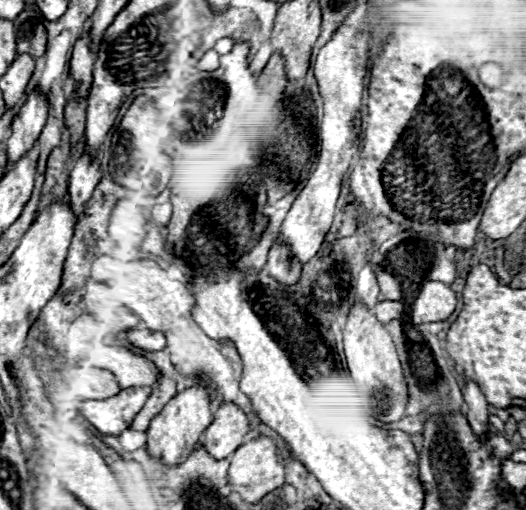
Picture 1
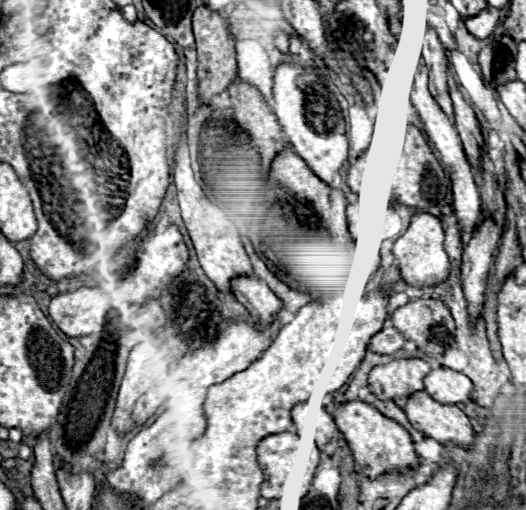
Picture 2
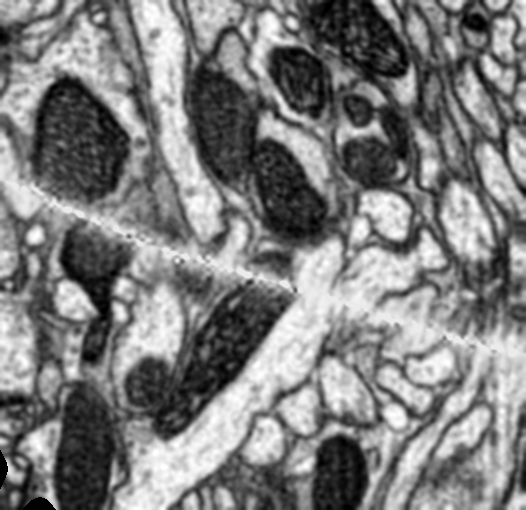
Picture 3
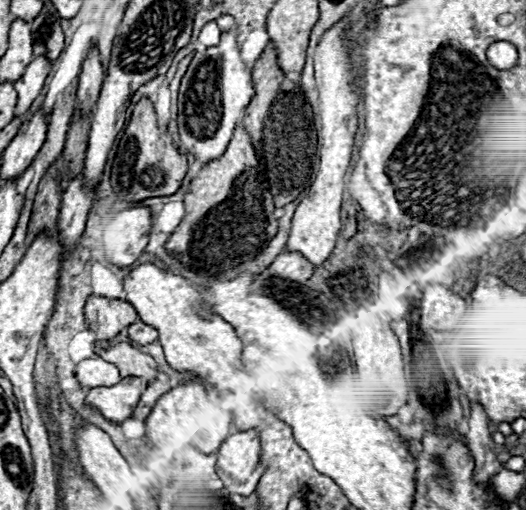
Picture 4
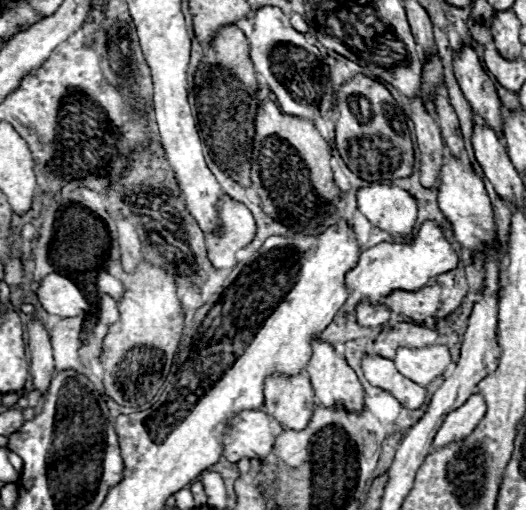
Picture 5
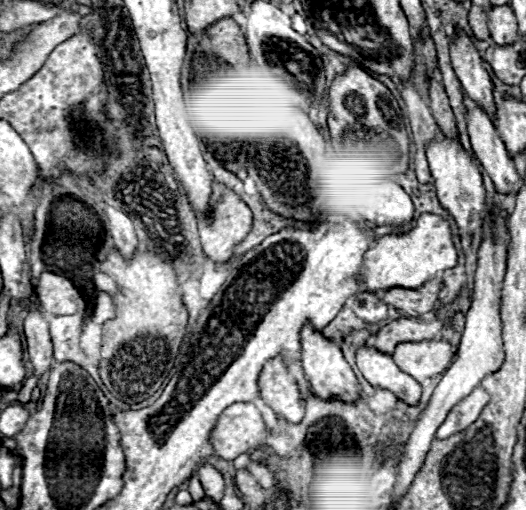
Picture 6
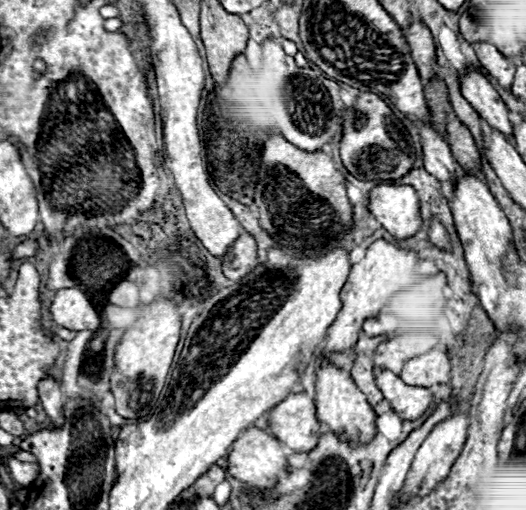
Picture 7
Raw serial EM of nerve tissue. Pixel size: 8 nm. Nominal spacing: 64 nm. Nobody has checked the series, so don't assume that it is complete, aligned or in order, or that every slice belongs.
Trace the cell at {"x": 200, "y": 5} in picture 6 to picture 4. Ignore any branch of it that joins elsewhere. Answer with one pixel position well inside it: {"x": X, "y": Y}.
{"x": 293, "y": 13}

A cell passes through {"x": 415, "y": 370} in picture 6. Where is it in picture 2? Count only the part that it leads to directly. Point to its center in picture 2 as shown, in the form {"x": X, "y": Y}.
{"x": 446, "y": 386}

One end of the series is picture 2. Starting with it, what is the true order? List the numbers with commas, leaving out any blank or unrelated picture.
2, 4, 1, 7, 3, 5, 6

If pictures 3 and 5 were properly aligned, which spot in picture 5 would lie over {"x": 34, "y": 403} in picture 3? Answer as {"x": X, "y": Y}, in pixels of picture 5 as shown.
{"x": 27, "y": 401}

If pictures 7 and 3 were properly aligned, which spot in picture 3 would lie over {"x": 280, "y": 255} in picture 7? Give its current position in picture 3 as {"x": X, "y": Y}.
{"x": 272, "y": 255}

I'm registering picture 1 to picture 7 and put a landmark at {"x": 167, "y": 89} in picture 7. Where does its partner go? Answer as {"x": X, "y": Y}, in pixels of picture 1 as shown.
{"x": 360, "y": 77}

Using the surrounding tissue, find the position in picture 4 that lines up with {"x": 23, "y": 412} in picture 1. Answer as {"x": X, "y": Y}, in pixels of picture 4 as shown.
{"x": 30, "y": 405}

